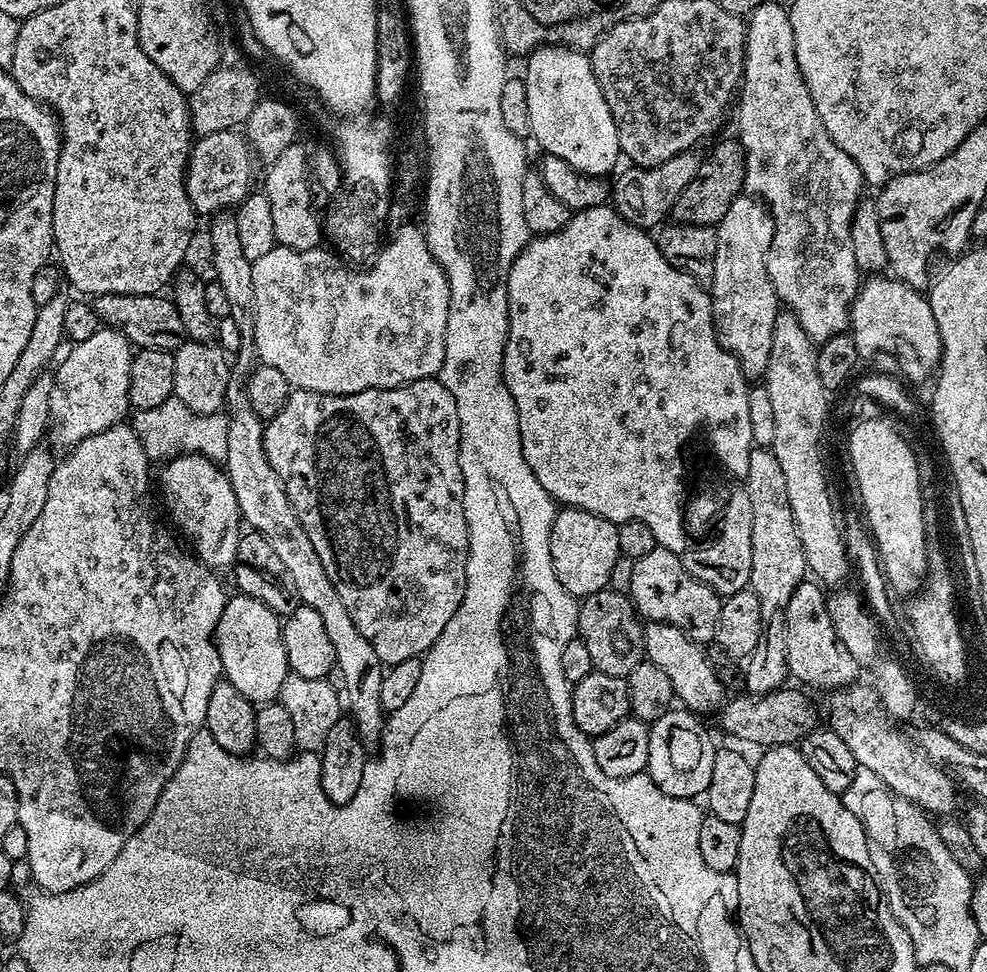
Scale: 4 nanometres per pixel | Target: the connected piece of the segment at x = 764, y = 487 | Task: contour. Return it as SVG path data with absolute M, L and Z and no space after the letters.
M753 447L750 454L750 470L743 477L743 491L750 498L750 507L754 518L752 549L754 562L750 570L751 590L758 594L758 602L762 606L762 638L758 638L758 646L754 646L754 654L748 657L743 665L744 687L749 693L763 694L774 692L785 687L789 679L788 663L786 662L786 606L790 606L790 594L805 583L808 563L802 550L802 538L798 538L798 526L794 522L794 514L790 510L790 498L786 495L786 477L782 475L782 466L771 448Z

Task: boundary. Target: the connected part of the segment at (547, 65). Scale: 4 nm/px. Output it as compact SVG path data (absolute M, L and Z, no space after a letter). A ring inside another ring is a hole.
M541 46L528 54L526 63L522 79L530 110L531 139L537 140L547 155L562 158L584 175L607 175L622 153L618 130L594 78L591 59L574 48Z

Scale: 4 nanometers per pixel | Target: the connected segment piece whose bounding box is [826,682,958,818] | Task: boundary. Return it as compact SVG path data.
M857 682L849 684L846 688L835 689L829 696L832 697L828 700L827 727L831 728L834 734L838 734L838 738L842 738L842 742L846 742L846 746L850 746L850 754L854 754L859 767L870 770L870 774L878 774L878 778L882 778L882 782L886 782L886 786L893 796L900 796L902 799L910 801L911 804L917 804L922 811L929 814L937 812L937 817L940 818L948 818L953 815L952 807L956 804L957 785L941 768L934 766L934 762L930 762L930 758L926 758L926 754L915 742L909 737L907 740L906 737L900 736L899 730L892 728L893 721L886 715L875 687L868 685L867 688L863 682Z

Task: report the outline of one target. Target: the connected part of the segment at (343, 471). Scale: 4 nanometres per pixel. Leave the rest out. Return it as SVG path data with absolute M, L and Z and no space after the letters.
M436 378L410 382L397 388L371 388L341 396L297 388L289 391L286 406L265 423L264 449L270 466L274 466L274 474L278 474L284 483L286 494L298 514L298 522L302 522L306 534L310 534L310 542L314 542L314 550L318 550L318 558L322 558L322 566L326 566L326 574L330 574L334 590L338 590L338 598L342 598L346 610L350 610L350 618L354 618L354 626L362 630L362 638L374 646L374 654L378 654L385 666L423 657L434 642L438 642L438 634L446 630L446 622L454 618L454 610L458 610L466 590L468 523L464 513L458 406L450 390L446 390Z

